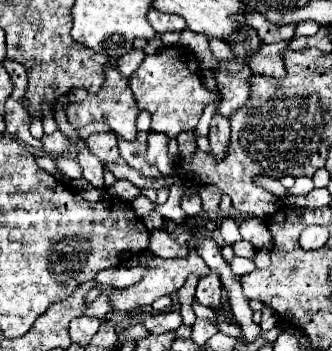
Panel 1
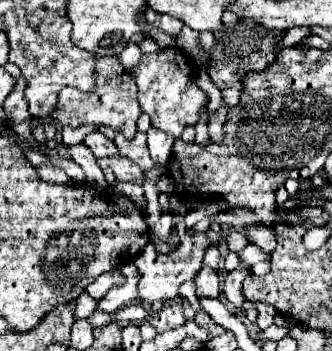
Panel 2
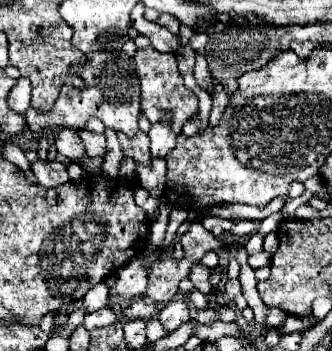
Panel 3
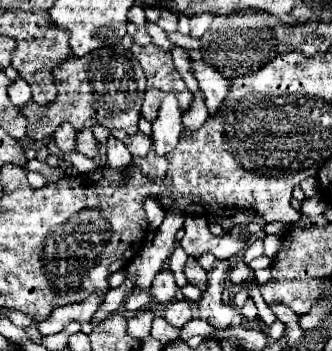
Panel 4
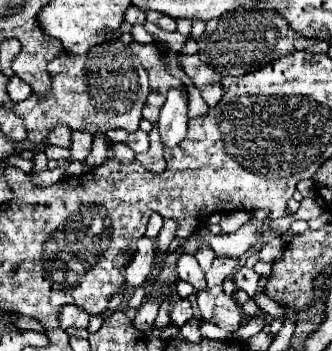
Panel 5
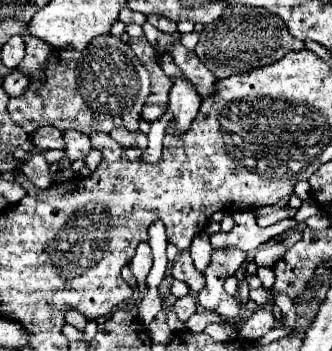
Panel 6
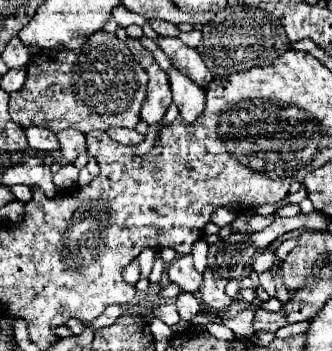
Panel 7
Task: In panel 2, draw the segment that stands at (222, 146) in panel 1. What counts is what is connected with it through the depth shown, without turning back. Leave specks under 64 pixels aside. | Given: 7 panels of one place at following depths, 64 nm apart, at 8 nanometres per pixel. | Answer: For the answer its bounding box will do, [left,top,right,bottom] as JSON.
[208,100,228,144]

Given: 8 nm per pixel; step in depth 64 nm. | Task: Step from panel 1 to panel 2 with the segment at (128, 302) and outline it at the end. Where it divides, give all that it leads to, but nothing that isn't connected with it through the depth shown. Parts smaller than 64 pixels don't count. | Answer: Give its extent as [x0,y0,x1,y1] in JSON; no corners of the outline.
[76,232,214,320]

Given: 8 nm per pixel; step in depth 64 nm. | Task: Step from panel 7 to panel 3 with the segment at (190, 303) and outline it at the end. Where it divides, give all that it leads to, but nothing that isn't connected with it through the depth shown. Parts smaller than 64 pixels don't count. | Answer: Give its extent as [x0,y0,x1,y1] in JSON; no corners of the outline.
[158,300,190,332]

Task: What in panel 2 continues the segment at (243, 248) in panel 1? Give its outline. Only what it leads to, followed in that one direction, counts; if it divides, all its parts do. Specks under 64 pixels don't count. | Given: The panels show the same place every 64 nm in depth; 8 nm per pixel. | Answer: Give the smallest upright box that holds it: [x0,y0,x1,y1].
[240,244,270,266]

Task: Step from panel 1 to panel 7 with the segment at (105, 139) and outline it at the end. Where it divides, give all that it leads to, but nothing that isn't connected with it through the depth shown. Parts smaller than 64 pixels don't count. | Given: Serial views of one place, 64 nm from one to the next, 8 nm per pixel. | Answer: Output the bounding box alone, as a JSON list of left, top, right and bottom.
[58,130,86,162]

